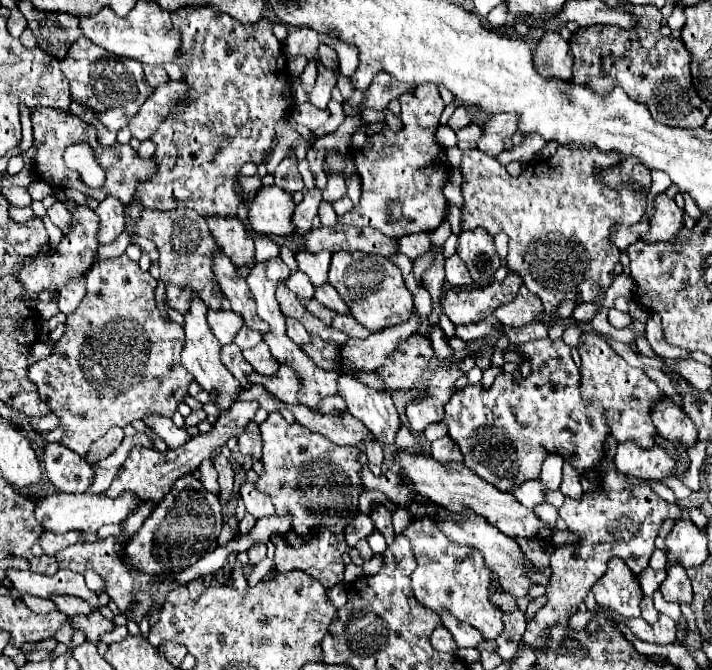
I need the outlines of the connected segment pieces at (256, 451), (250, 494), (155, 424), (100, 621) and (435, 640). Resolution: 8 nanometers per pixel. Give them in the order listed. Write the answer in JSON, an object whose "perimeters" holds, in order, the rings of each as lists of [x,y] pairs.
{"perimeters":[[[[250,422],[244,430],[242,436],[238,436],[238,448],[244,456],[256,456],[260,458],[262,454],[262,440],[260,440],[260,432],[258,432],[258,426],[254,422]]],[[[248,480],[242,482],[240,494],[242,494],[242,498],[244,498],[246,510],[248,510],[252,516],[260,518],[260,516],[270,516],[270,514],[274,514],[274,504],[272,504],[270,496],[266,496],[264,492],[258,492],[258,490],[256,490],[256,484],[252,484],[252,482],[248,482]]],[[[146,416],[144,424],[150,426],[168,444],[168,448],[172,448],[172,450],[182,448],[190,440],[190,434],[184,428],[178,428],[170,418],[164,418],[164,416]]],[[[94,610],[90,616],[74,616],[72,624],[76,624],[80,630],[86,632],[86,638],[92,642],[100,642],[100,636],[114,630],[114,624],[106,620],[98,610]]],[[[438,626],[438,628],[432,632],[430,642],[432,642],[432,646],[434,646],[438,652],[446,652],[446,646],[452,644],[454,640],[452,640],[450,632],[448,632],[444,626]]]]}

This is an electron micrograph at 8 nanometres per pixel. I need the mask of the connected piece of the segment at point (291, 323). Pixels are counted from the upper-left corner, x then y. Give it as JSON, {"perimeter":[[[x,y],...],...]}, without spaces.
{"perimeter":[[[286,319],[286,334],[296,344],[300,344],[305,341],[309,342],[311,339],[310,334],[306,331],[304,326],[294,319]]]}

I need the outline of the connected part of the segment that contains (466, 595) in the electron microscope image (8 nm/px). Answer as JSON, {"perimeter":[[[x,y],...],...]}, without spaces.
{"perimeter":[[[424,518],[424,522],[424,528],[414,528],[408,534],[418,562],[418,568],[412,574],[414,596],[420,604],[426,604],[426,608],[432,608],[438,614],[446,610],[460,622],[468,622],[478,628],[486,640],[496,640],[504,630],[504,622],[500,608],[490,600],[490,592],[494,592],[494,588],[490,588],[490,570],[484,566],[481,552],[452,544],[438,530],[434,518]]]}

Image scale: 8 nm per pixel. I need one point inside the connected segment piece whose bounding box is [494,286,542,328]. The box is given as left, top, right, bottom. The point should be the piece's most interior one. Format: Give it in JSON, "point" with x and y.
{"point":[522,310]}

